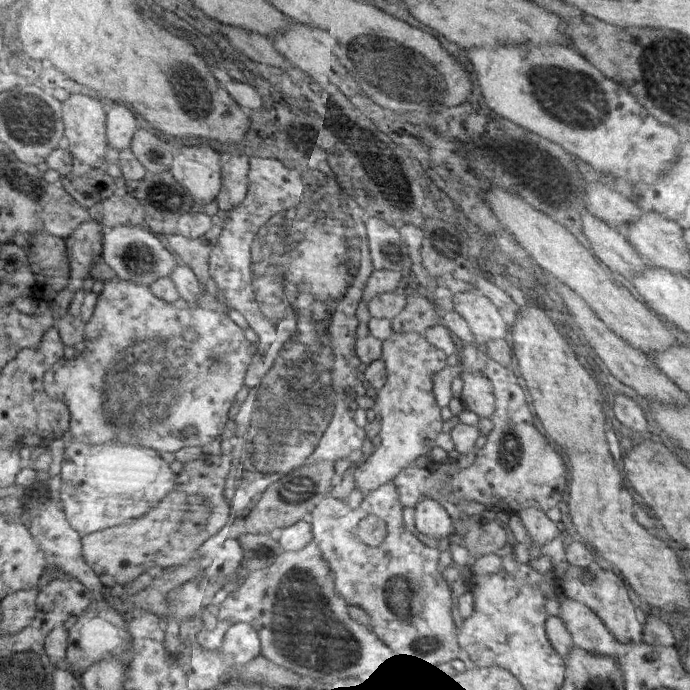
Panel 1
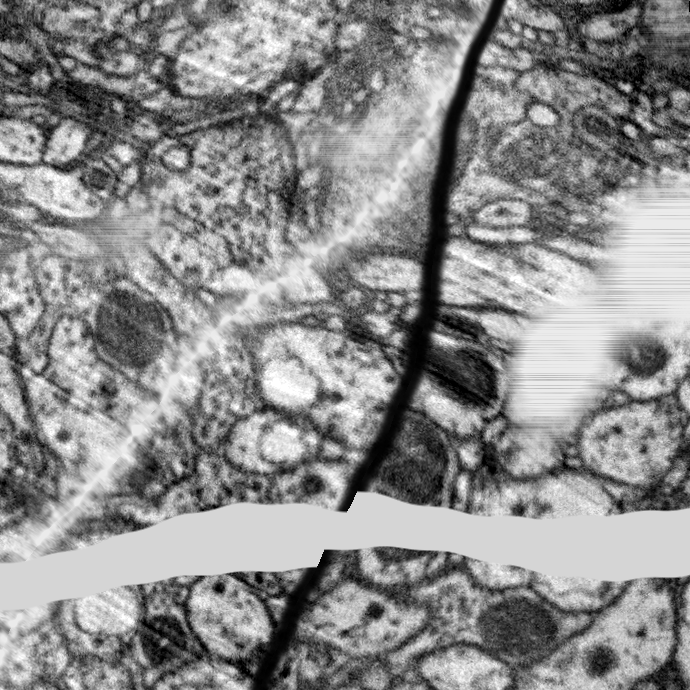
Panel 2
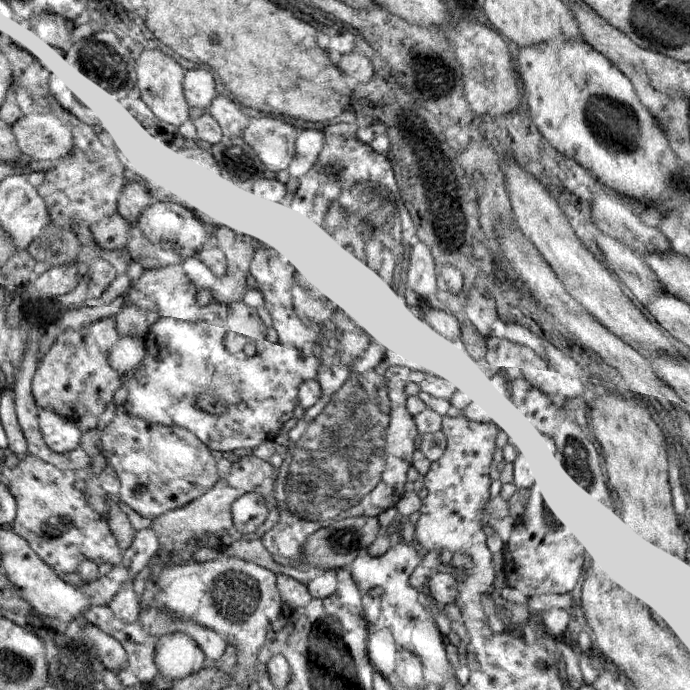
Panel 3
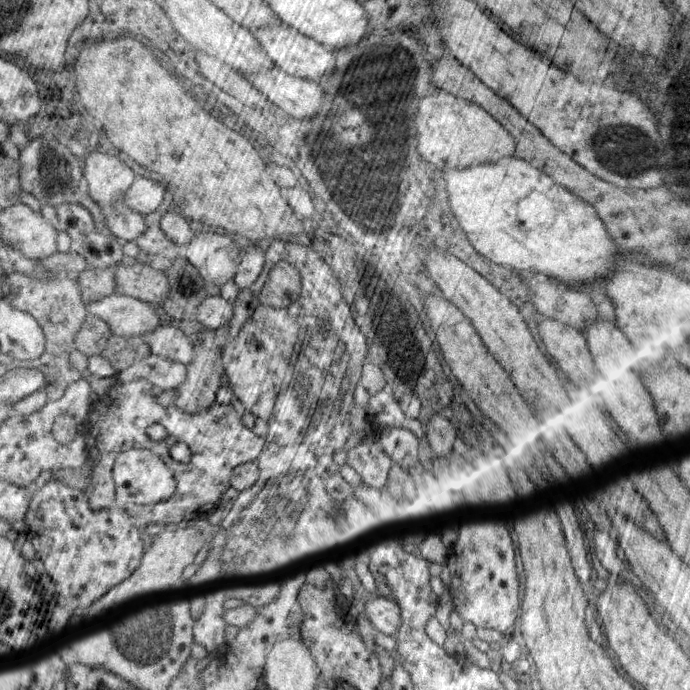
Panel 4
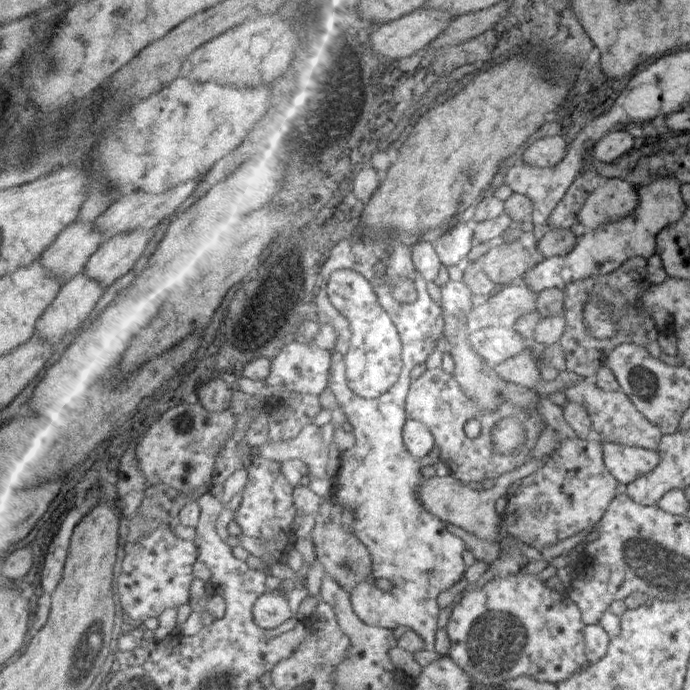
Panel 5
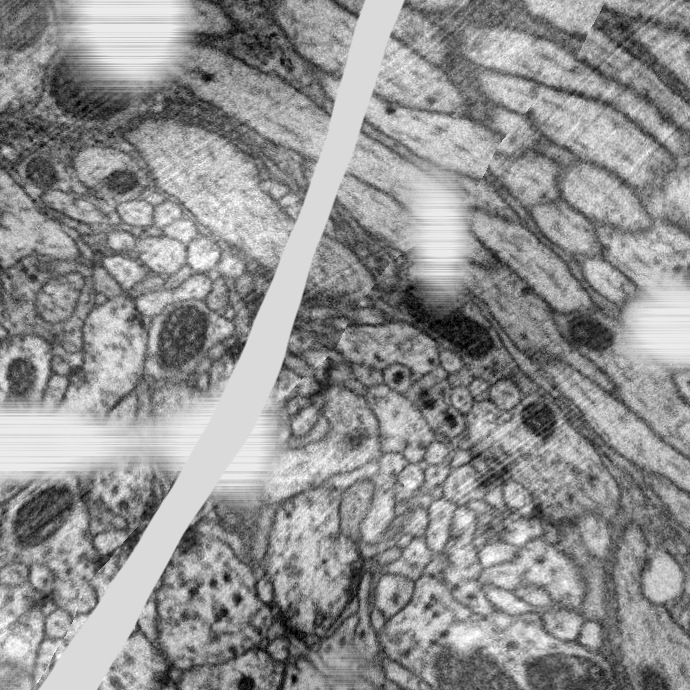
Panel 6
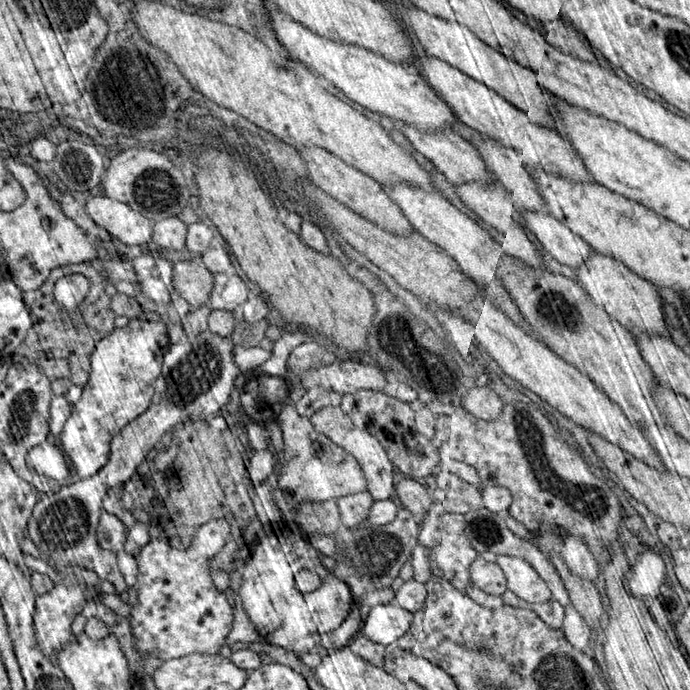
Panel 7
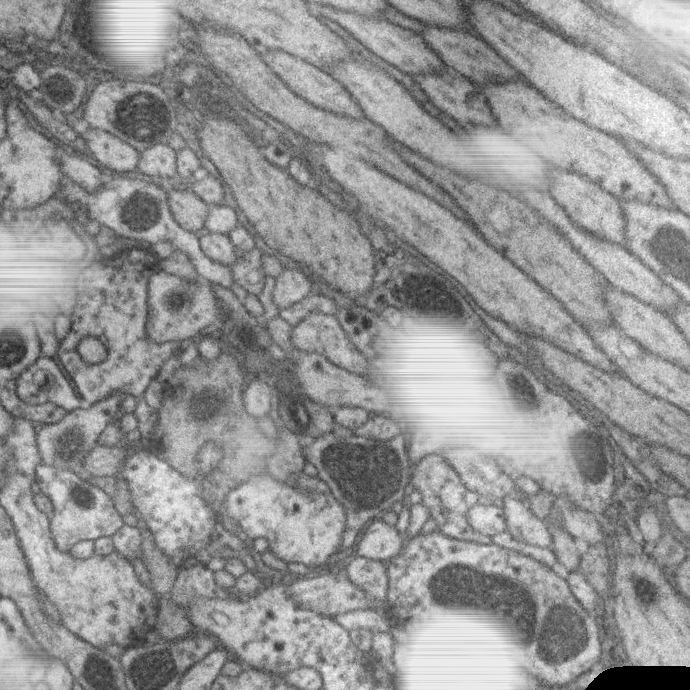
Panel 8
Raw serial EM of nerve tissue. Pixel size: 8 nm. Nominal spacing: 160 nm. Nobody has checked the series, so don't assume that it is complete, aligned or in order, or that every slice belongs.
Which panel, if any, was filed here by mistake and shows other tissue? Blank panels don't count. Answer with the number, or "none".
2

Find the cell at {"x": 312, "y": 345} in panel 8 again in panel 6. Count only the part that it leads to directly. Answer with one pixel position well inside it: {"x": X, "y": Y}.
{"x": 402, "y": 429}

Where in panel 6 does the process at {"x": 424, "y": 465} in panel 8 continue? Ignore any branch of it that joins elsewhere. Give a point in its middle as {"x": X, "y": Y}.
{"x": 461, "y": 569}

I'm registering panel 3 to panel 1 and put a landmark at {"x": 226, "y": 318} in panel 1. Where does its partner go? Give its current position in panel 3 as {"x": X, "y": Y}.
{"x": 256, "y": 315}

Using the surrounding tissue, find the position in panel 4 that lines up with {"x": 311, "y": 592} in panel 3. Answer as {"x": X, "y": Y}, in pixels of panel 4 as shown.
{"x": 231, "y": 618}

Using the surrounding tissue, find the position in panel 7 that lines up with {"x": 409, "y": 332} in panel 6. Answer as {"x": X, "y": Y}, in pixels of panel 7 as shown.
{"x": 370, "y": 361}

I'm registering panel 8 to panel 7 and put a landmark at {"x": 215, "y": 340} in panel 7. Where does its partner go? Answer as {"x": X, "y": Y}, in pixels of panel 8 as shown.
{"x": 207, "y": 260}

